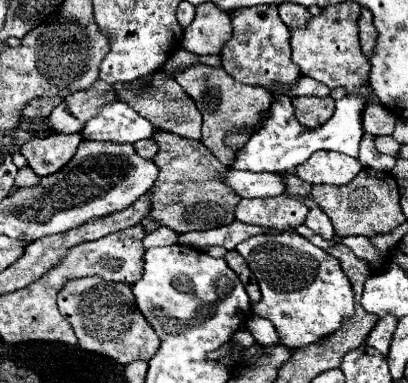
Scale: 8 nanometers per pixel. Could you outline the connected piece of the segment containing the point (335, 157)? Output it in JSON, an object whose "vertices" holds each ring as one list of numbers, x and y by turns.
{"vertices":[[320,150,312,154,306,164,300,164,296,168,296,174,310,184,342,186,354,180,360,170,362,170,362,164,356,158,344,156,340,152]]}

